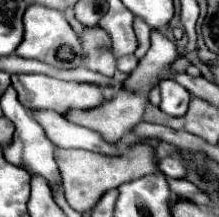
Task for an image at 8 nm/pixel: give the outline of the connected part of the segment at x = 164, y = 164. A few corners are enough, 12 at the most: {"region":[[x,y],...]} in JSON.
{"region":[[158,159],[158,169],[166,177],[184,177],[186,169],[180,161]]}

